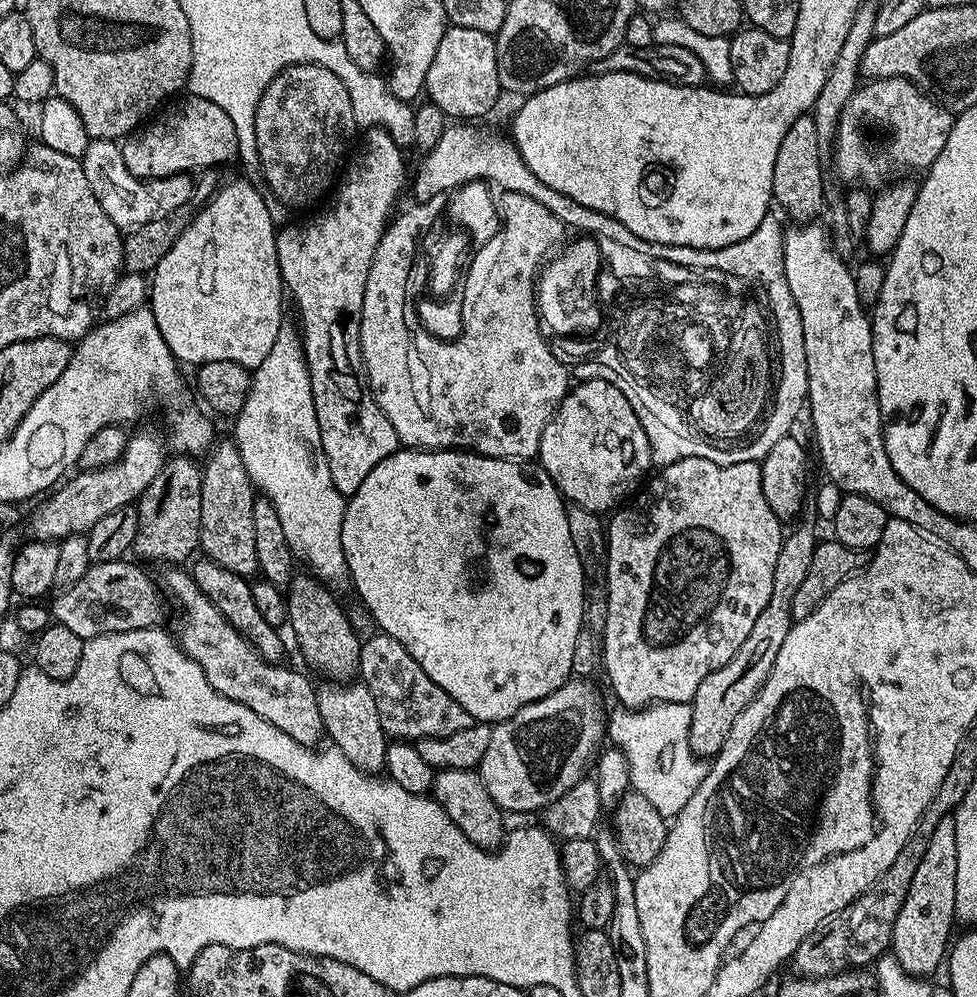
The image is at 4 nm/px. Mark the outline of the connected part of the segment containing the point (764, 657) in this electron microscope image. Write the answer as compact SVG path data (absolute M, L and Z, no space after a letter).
M797 523L793 532L789 531L782 542L782 550L778 554L778 563L774 565L774 590L770 590L770 602L766 602L766 610L758 614L758 622L754 622L754 630L750 630L750 638L742 642L738 654L726 662L710 678L698 686L698 694L690 702L692 717L688 741L694 754L701 758L719 756L738 714L746 710L746 706L756 697L758 690L766 682L770 670L774 666L774 658L778 658L778 650L782 650L782 642L786 634L790 634L794 623L791 614L791 603L798 586L805 581L806 570L813 561L814 550L818 543L816 532L808 524Z

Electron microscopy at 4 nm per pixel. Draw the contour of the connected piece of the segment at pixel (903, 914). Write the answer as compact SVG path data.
M949 815L942 818L942 822L935 827L934 834L931 835L927 845L926 854L923 855L914 878L910 878L909 893L906 894L906 900L902 903L902 910L898 913L897 921L894 922L890 952L909 976L928 978L931 972L936 972L939 968L941 971L950 947L950 937L953 935L952 924L957 923L954 886L959 876L960 837L956 835L956 821Z

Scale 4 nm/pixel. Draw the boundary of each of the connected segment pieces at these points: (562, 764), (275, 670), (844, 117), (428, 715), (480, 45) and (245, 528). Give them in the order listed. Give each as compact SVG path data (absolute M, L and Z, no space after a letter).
M584 678L569 679L568 683L554 690L554 694L546 694L546 698L527 704L518 710L518 714L509 720L501 720L493 727L490 747L480 759L478 771L486 790L490 790L490 798L494 798L496 805L505 813L539 813L585 779L587 772L584 771L587 768L589 771L590 762L597 759L606 740L606 711L600 705L599 694L588 684L589 681Z
M176 566L164 571L163 578L160 578L161 585L176 600L181 612L177 643L190 659L198 662L210 686L231 701L253 710L258 718L278 726L278 730L282 730L282 734L290 734L294 742L319 745L325 731L318 710L315 683L312 684L302 673L286 668L284 664L263 659L250 641L235 630L207 598L189 571Z
M906 78L872 80L866 84L857 87L842 110L832 160L846 185L861 184L869 190L880 190L897 178L907 177L908 168L920 174L933 164L942 154L946 138L950 138L954 116Z
M377 631L376 636L365 639L360 646L359 679L374 694L374 706L378 706L380 724L389 739L415 742L428 737L446 737L476 723L473 716L440 684L435 684L422 666L398 642L398 638Z
M445 27L442 42L438 42L438 50L434 50L422 72L422 88L427 99L444 111L445 117L457 116L457 121L472 122L475 116L484 116L496 104L496 99L502 96L498 82L498 58L496 57L496 42L493 33L469 28Z
M217 439L202 466L202 530L199 551L207 559L245 578L258 572L258 553L254 546L254 502L258 495L242 462L235 439Z

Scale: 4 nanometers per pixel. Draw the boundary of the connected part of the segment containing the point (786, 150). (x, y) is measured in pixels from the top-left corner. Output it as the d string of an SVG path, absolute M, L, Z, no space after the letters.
M811 114L799 116L786 130L782 146L778 146L778 158L774 158L774 186L772 199L788 211L789 221L816 222L824 208L824 172L820 169L822 145L818 138L818 126Z

